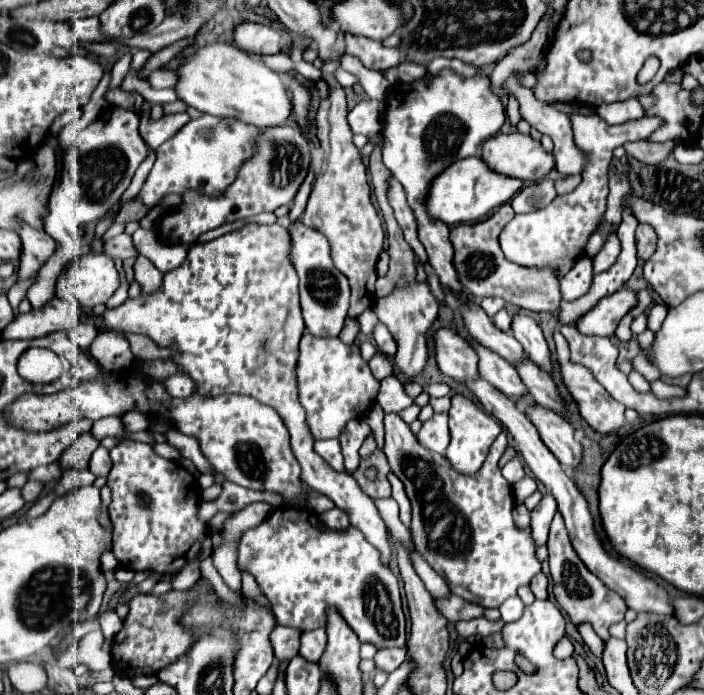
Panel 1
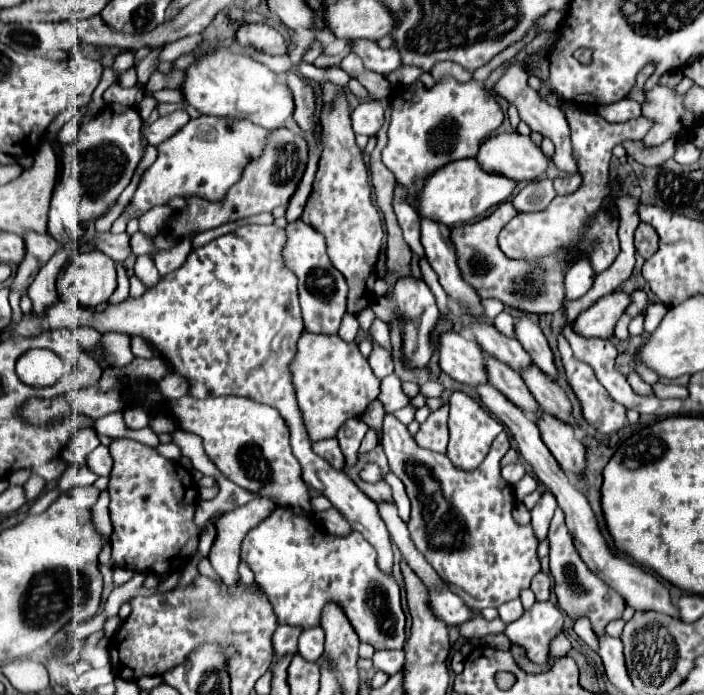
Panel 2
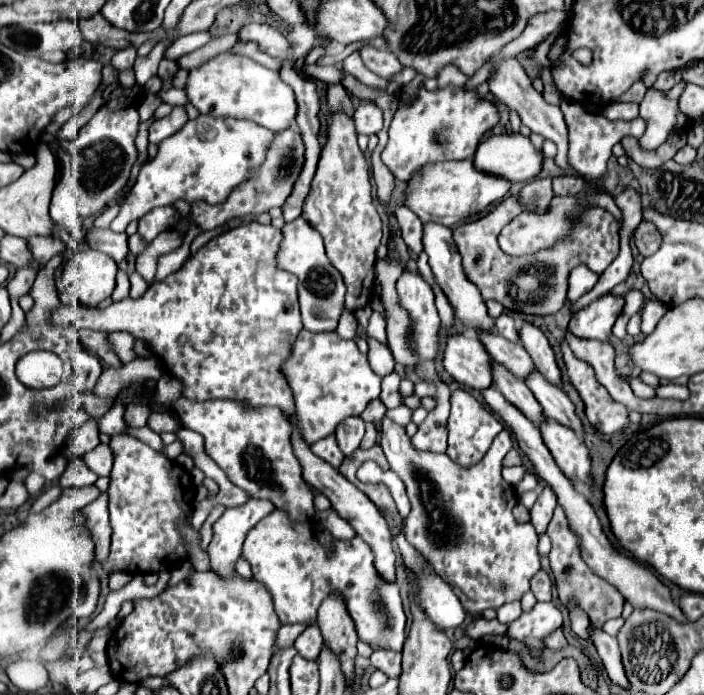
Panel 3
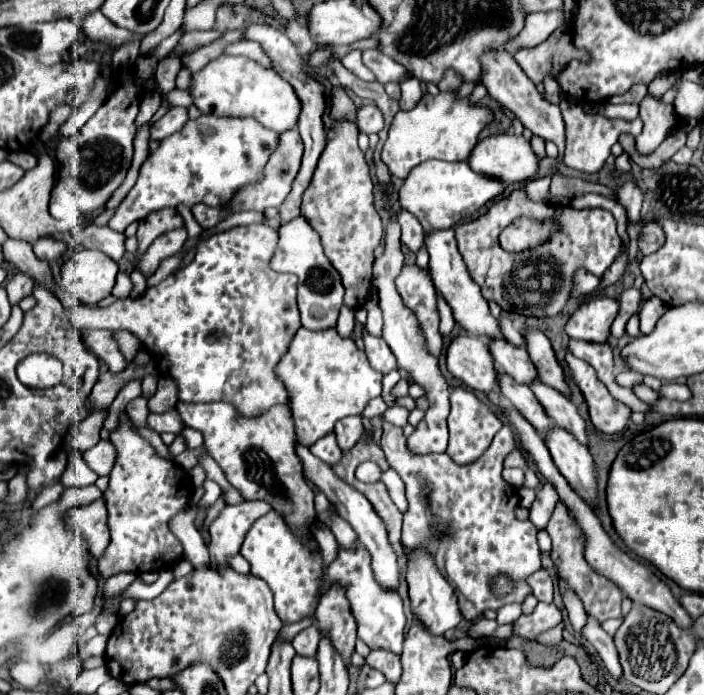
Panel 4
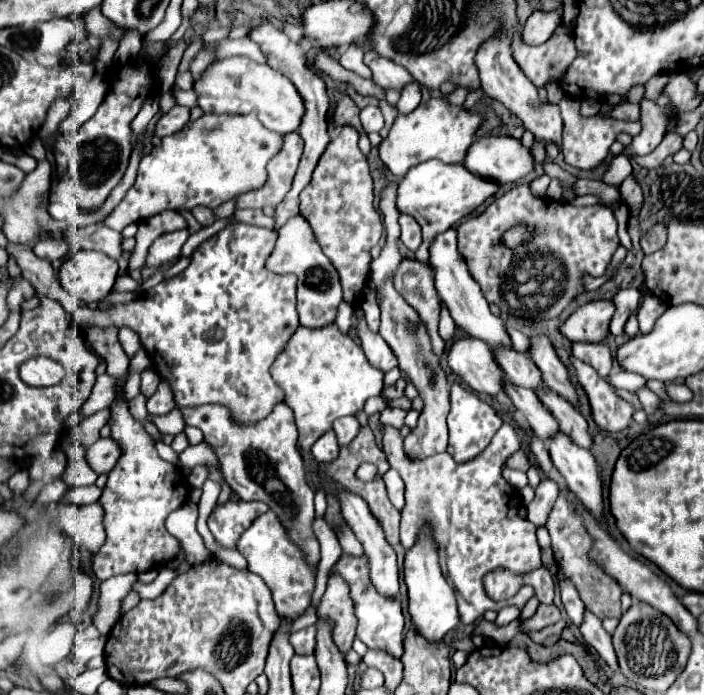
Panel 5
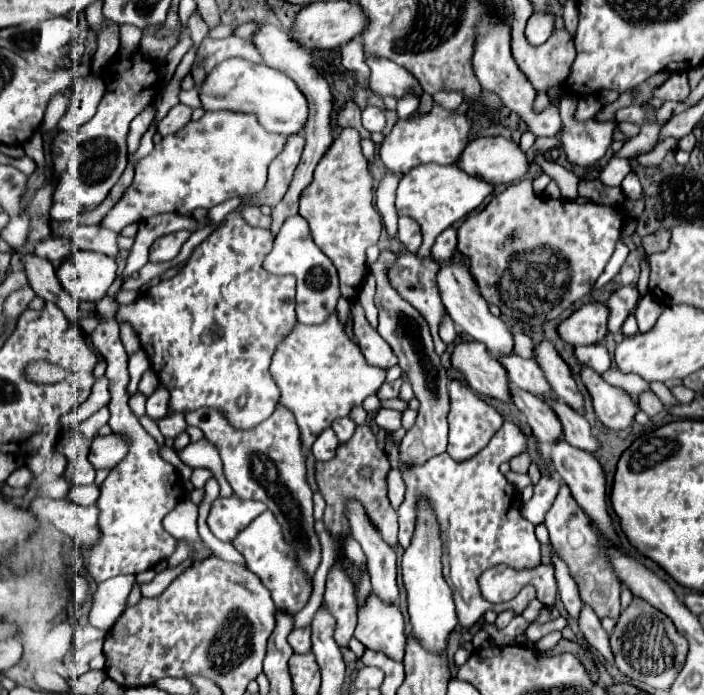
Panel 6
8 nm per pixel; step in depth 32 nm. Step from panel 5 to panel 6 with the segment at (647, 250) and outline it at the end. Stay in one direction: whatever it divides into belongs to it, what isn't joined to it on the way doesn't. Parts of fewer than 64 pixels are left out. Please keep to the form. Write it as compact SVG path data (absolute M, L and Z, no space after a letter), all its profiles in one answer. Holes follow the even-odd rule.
M658 228L656 232L652 232L646 238L642 238L642 248L646 250L646 254L662 252L668 246L668 240L670 240L670 232L664 230L664 228Z

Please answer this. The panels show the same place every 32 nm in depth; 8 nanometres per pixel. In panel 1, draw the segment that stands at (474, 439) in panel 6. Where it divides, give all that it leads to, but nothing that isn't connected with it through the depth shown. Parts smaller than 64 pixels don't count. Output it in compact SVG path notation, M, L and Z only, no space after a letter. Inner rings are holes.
M460 394L452 396L452 408L450 408L448 416L448 426L452 438L450 438L448 450L446 450L446 458L450 460L454 470L458 470L462 474L476 474L478 468L484 464L492 442L502 432L502 426L490 414L486 414L478 404L474 404L470 398L460 396Z

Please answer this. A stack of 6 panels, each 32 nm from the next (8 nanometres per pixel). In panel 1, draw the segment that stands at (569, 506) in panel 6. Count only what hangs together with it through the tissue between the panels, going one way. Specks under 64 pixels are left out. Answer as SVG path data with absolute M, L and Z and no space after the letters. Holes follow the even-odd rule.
M560 514L554 516L552 520L552 526L550 526L550 536L548 536L548 552L550 552L550 574L552 574L552 584L554 584L554 596L556 596L556 602L562 610L566 610L566 614L570 616L572 624L592 624L592 628L596 630L596 634L602 638L602 640L608 640L610 638L610 626L616 624L616 622L622 622L624 616L626 616L626 602L616 596L616 592L612 592L610 588L606 588L602 584L602 580L598 576L594 576L586 566L584 562L578 558L578 554L574 552L572 544L570 544L570 538L566 534L566 528L564 528L564 520Z

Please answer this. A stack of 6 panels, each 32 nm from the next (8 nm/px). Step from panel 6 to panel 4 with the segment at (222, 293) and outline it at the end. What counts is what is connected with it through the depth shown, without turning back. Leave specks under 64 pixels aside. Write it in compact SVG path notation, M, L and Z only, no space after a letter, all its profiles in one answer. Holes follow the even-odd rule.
M266 224L238 226L204 240L192 262L180 272L170 274L158 286L152 286L144 296L132 300L116 300L108 308L78 306L72 316L72 326L98 328L98 330L128 330L142 340L148 354L152 354L158 372L178 384L178 398L184 402L216 402L224 400L234 404L244 416L260 414L270 406L290 406L286 386L276 376L280 358L300 330L300 312L296 304L296 276L282 274L270 268L280 234Z

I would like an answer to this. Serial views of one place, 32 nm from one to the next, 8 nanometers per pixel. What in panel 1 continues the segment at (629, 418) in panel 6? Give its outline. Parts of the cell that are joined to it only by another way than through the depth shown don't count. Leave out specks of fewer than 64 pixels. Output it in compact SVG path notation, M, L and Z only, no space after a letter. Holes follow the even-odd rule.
M554 330L554 342L556 342L556 354L558 354L558 364L560 364L560 372L562 372L562 384L568 388L570 396L574 398L574 402L578 404L578 412L580 416L598 432L602 434L608 434L608 432L614 432L618 430L626 420L624 420L624 410L626 406L616 402L606 390L604 386L592 376L592 372L584 366L578 366L578 364L572 364L568 360L568 344L566 340L562 338L562 334L558 330Z

